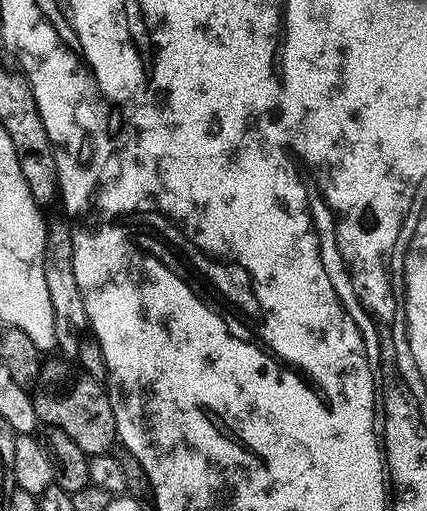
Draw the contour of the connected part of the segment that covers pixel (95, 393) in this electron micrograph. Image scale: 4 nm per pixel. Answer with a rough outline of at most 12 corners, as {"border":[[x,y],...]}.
{"border":[[67,357],[41,365],[37,421],[62,427],[86,455],[117,437],[99,379]]}

